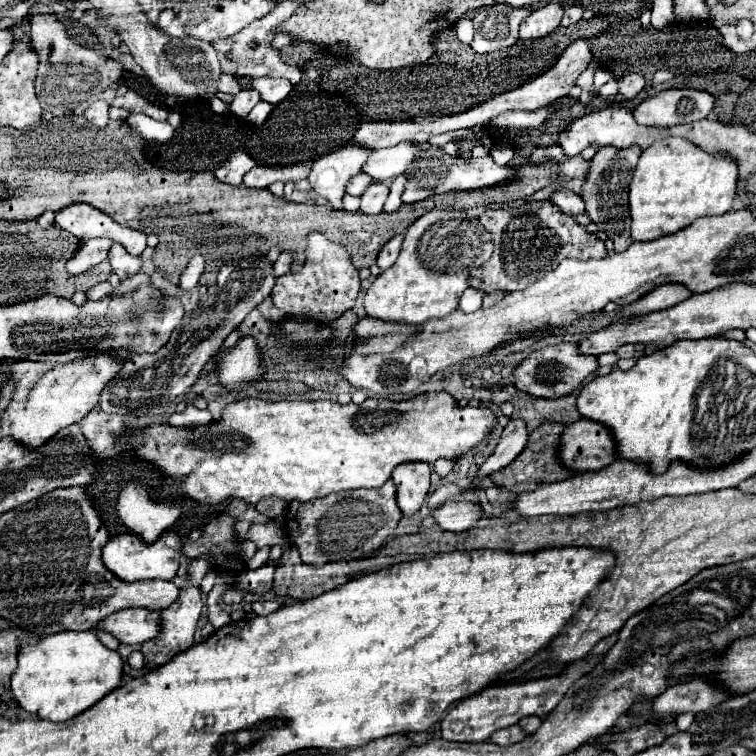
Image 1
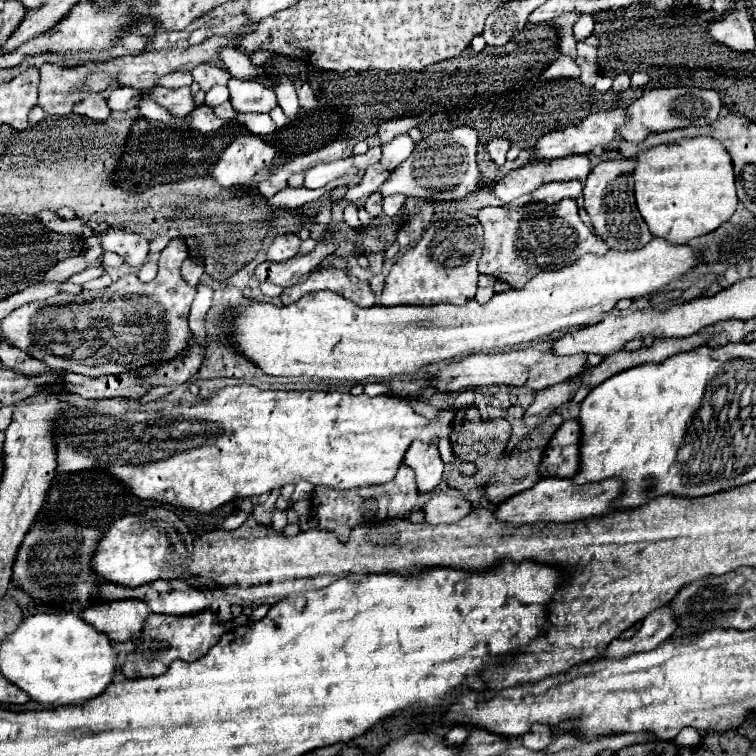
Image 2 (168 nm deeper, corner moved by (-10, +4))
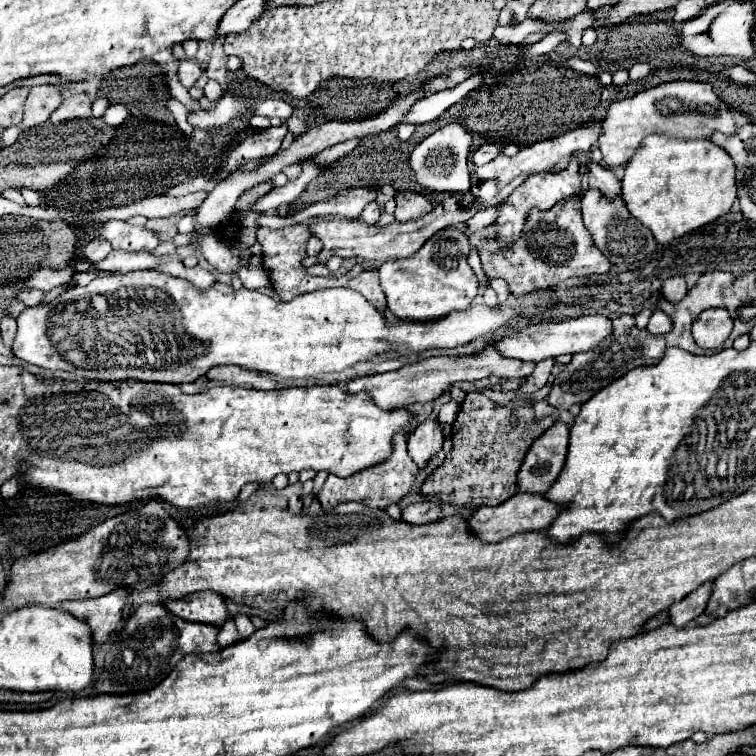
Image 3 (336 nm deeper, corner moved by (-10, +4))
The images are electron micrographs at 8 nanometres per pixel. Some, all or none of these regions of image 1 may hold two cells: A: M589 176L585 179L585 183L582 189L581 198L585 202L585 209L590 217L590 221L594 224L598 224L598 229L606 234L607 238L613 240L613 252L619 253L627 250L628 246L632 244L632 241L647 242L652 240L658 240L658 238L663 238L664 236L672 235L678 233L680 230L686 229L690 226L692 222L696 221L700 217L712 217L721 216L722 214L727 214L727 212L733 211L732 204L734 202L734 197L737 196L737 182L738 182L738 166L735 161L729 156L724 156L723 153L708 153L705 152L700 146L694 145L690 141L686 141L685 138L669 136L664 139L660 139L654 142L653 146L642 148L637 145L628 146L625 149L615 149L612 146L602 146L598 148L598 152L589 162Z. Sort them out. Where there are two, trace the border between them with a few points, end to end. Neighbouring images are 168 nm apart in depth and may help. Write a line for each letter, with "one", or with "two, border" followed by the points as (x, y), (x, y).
A: two, border (643, 151), (636, 162), (628, 184), (629, 234), (633, 240)

